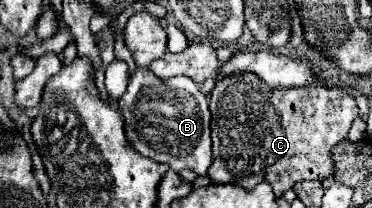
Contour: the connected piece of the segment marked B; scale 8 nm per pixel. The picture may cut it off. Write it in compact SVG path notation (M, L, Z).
M138 67L128 85L128 117L124 117L124 131L128 145L136 153L168 165L176 173L188 167L196 175L206 175L212 165L208 99L194 81L190 95L170 85L170 81L156 79L148 69Z

